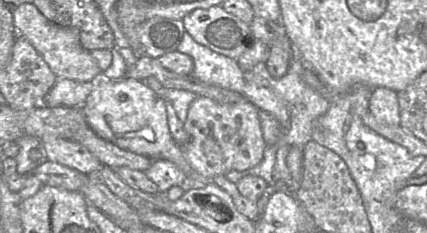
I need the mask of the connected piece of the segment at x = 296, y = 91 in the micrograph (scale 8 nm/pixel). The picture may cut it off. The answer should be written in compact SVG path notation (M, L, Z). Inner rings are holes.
M186 31L176 51L187 54L193 59L193 70L190 74L192 78L202 83L242 94L259 110L271 114L280 125L281 137L278 143L276 145L266 145L263 159L258 165L245 171L230 171L226 175L217 175L212 179L214 184L218 185L232 198L240 194L236 184L244 176L261 177L270 185L273 181L273 169L278 148L285 145L304 147L312 141L315 121L326 114L330 107L329 97L317 92L304 81L303 73L310 68L294 49L287 73L279 79L275 79L269 74L266 63L258 63L251 70L242 71L237 60L214 52L210 48L197 43Z

